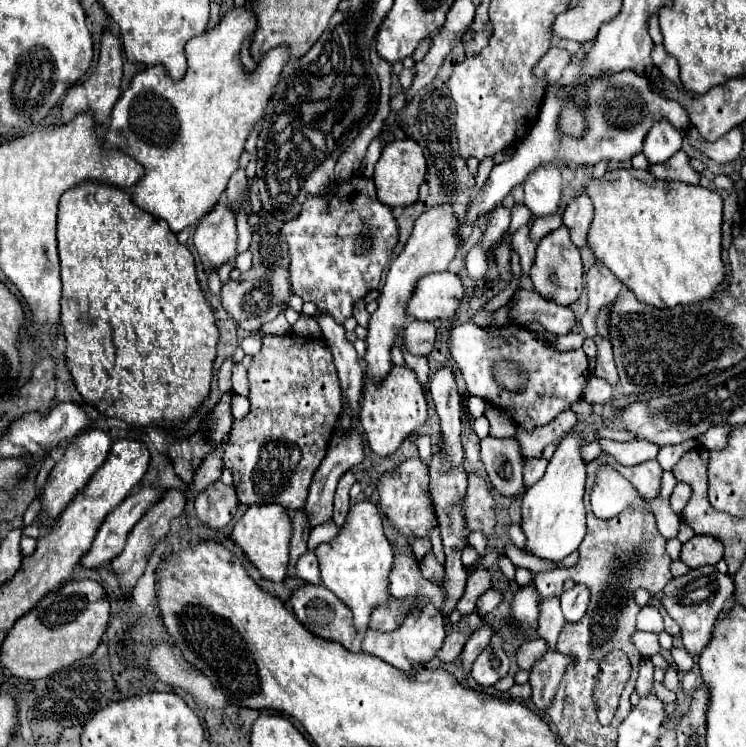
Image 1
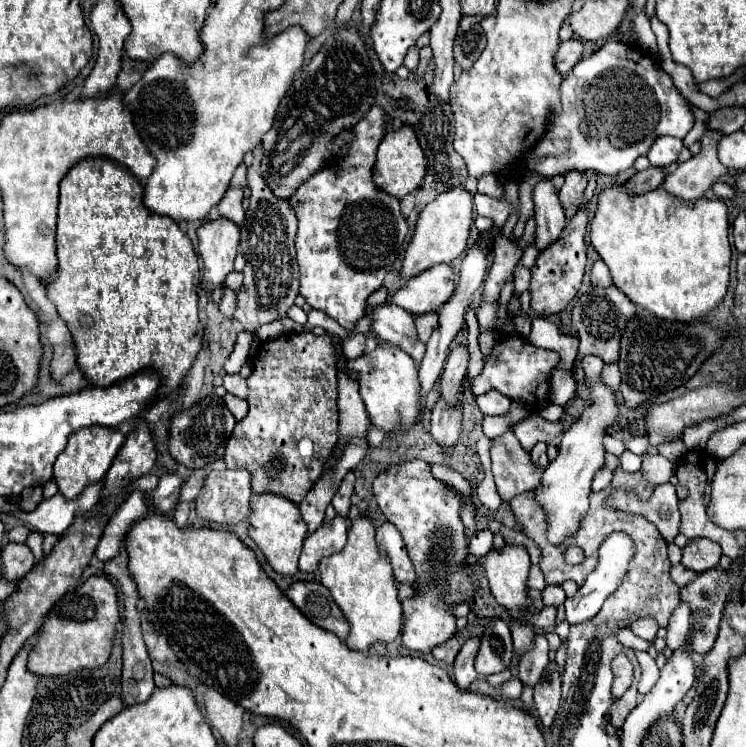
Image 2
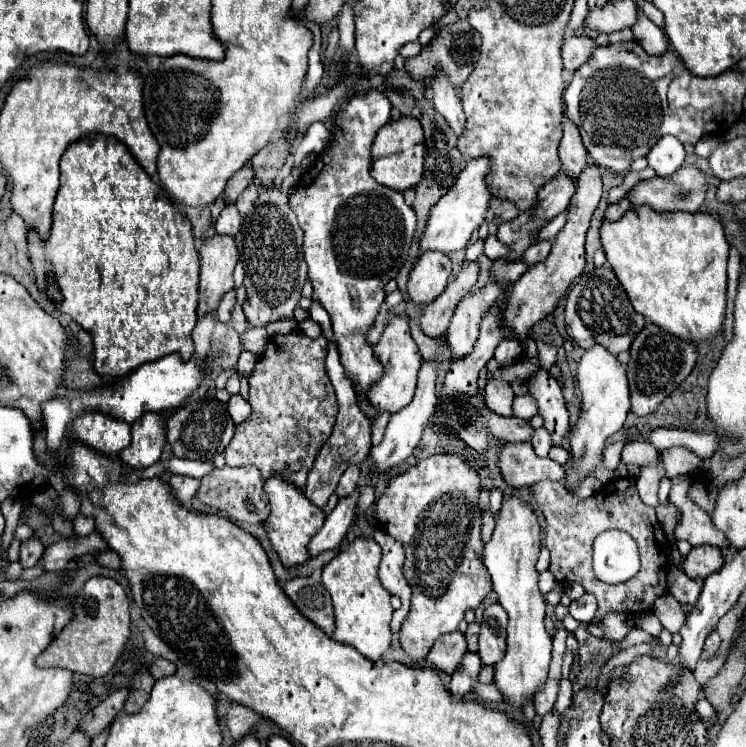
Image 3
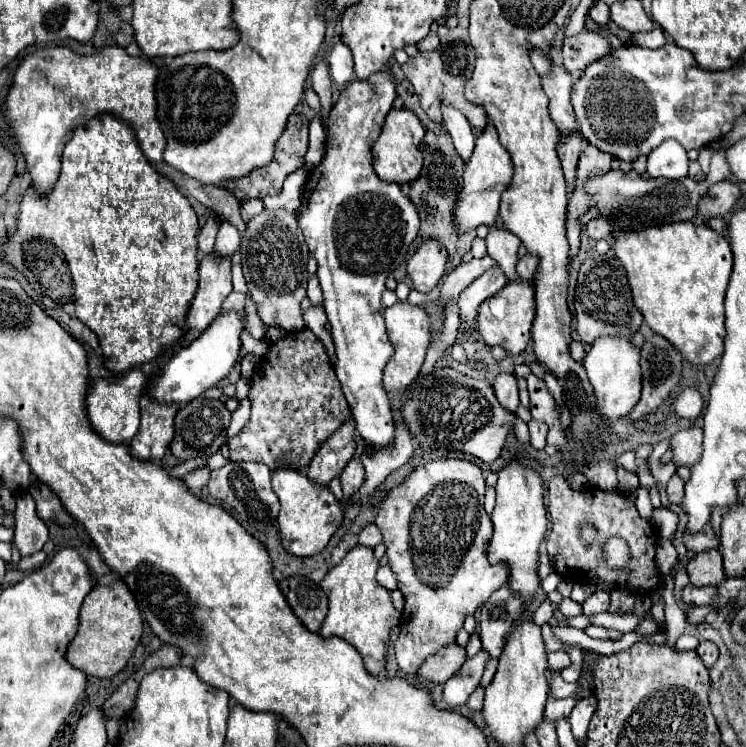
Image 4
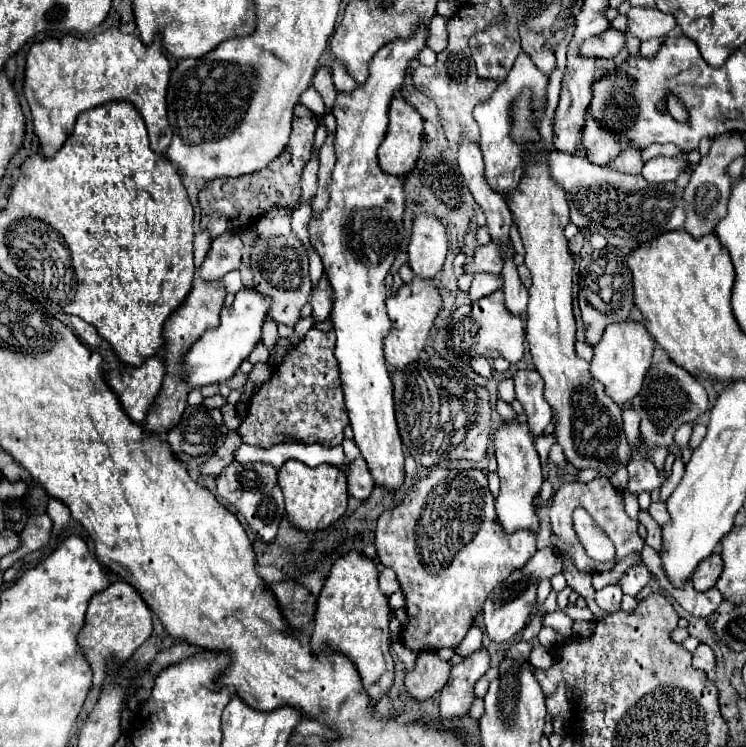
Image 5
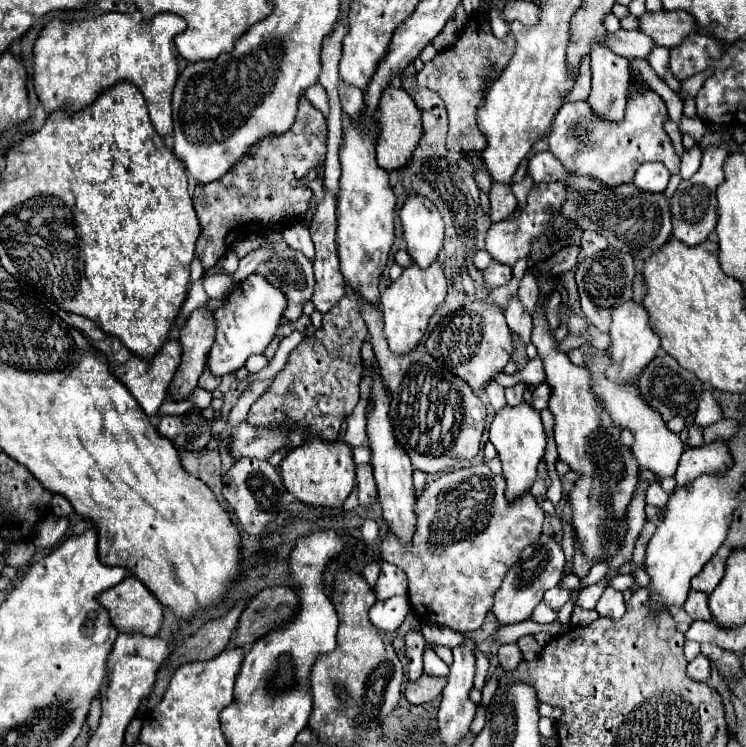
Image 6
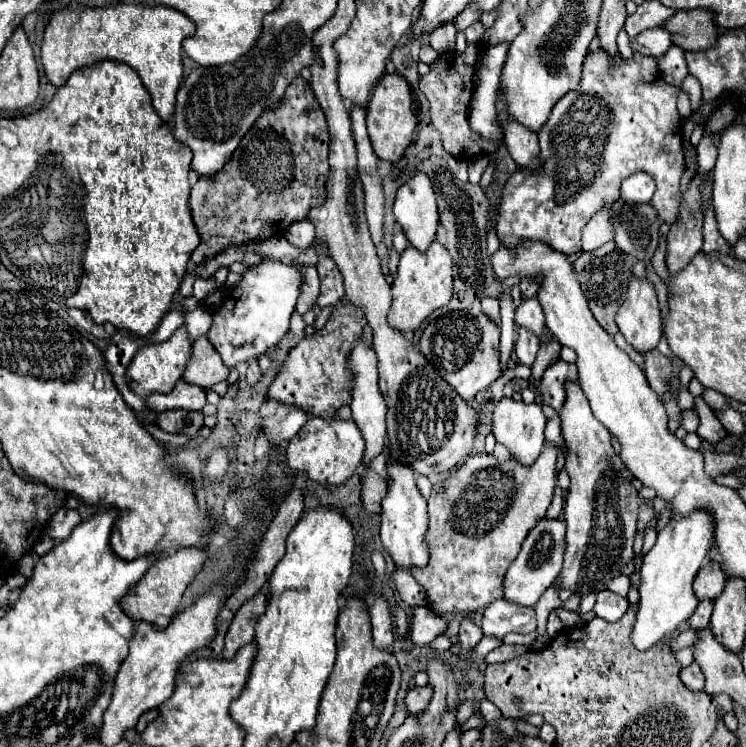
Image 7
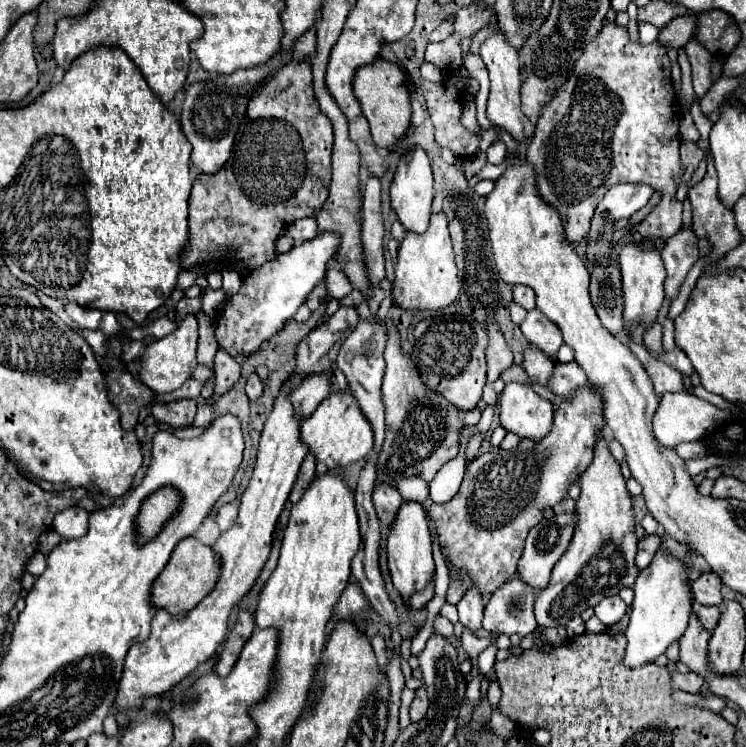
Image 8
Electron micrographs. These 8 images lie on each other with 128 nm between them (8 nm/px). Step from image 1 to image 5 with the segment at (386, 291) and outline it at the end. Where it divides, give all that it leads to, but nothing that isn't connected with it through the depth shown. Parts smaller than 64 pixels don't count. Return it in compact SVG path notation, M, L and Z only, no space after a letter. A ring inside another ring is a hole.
M520 54L512 66L512 70L508 72L504 84L500 84L496 88L496 92L492 94L492 98L480 106L474 108L474 118L480 126L480 150L482 150L482 158L484 158L484 178L488 180L488 186L494 192L502 192L508 194L512 192L522 176L522 146L516 144L510 138L510 110L512 110L512 102L522 94L524 88L530 88L534 98L532 98L532 108L536 114L536 120L540 120L540 116L544 114L544 102L546 102L546 88L548 88L548 76L544 76L530 60L528 54Z

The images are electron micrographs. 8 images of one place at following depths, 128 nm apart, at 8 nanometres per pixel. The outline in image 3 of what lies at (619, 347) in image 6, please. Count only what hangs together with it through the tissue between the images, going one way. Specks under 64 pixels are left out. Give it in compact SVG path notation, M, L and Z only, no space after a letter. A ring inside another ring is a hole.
M592 346L590 350L586 350L584 356L580 358L576 378L578 378L578 388L582 392L582 412L568 436L570 456L574 460L574 466L564 466L566 472L564 488L568 492L574 492L580 486L580 482L588 476L594 476L600 482L608 482L614 478L614 470L604 468L602 456L608 436L612 436L624 426L626 416L630 412L630 390L628 390L626 368L606 348Z

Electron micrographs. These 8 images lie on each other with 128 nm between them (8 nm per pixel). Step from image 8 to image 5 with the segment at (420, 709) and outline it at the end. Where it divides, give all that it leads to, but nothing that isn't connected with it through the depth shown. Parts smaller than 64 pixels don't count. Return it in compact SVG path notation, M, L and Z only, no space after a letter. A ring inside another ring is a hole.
M424 652L416 660L416 668L406 674L406 690L418 698L426 700L440 692L448 680L452 664L438 658L438 654Z

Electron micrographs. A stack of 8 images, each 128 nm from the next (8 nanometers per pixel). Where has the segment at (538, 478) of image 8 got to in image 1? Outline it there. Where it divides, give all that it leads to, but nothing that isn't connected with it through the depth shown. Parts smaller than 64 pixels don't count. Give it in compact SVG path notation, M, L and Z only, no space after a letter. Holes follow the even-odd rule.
M416 458L416 460L406 460L394 474L384 474L378 484L382 512L392 522L392 526L396 526L408 540L412 536L428 538L428 530L436 524L436 516L428 496L428 480L430 480L428 464ZM426 604L422 610L414 610L400 628L394 632L378 632L378 630L368 629L362 640L362 652L378 656L380 660L388 662L390 666L406 672L406 674L416 674L418 670L424 668L426 662L430 662L438 648L444 644L446 638L446 626L440 616L440 612L432 606Z

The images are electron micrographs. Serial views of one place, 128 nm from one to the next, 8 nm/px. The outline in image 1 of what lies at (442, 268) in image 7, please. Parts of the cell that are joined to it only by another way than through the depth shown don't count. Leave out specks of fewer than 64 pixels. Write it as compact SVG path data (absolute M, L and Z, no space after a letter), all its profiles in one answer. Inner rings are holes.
M394 366L380 384L366 384L360 406L360 430L370 450L378 456L390 456L396 448L426 420L426 394L410 368Z

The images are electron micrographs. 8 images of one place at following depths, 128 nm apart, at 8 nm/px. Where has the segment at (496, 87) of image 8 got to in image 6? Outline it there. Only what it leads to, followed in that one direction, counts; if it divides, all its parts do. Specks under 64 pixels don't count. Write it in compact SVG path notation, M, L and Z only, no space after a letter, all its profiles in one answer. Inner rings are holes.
M536 152L528 158L528 170L536 184L548 180L560 180L568 184L568 200L564 202L564 216L572 220L580 230L594 230L602 234L612 248L632 254L634 262L642 266L656 248L666 244L672 236L672 212L670 200L664 194L640 192L632 182L608 186L592 180L592 176L572 176L552 152Z

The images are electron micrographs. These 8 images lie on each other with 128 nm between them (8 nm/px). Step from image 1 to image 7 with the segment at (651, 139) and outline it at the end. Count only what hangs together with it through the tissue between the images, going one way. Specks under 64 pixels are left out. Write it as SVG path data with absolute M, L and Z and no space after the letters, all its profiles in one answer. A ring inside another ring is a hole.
M636 172L636 176L630 176L628 180L624 180L622 190L620 190L620 198L628 204L644 204L650 202L654 196L654 180L652 176L644 174L644 172Z

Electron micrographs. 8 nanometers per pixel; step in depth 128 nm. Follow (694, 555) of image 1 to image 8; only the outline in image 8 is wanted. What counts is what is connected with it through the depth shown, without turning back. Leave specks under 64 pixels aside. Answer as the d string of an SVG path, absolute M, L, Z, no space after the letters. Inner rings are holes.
M704 572L692 582L692 594L696 602L704 606L718 606L722 602L722 580L714 576L714 572Z

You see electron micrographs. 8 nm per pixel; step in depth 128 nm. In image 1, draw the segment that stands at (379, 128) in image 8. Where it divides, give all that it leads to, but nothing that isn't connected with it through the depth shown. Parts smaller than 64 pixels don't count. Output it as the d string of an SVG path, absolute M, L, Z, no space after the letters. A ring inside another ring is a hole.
M404 138L404 140L390 140L384 146L372 180L378 192L378 200L392 208L392 206L414 204L418 200L418 188L424 182L424 176L426 176L426 160L420 146L414 140Z

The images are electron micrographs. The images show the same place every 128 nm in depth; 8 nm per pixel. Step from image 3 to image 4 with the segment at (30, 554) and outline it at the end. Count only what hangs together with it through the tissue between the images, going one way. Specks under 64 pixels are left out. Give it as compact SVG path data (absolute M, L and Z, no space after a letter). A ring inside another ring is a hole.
M20 492L16 496L16 534L14 534L14 544L18 546L22 556L30 556L34 552L40 552L44 544L48 542L48 528L44 520L38 518L36 514L36 504L28 492Z

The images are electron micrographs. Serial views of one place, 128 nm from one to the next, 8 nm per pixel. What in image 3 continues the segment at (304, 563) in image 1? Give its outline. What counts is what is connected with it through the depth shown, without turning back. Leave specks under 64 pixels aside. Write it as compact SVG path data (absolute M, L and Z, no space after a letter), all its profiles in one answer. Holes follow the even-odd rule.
M354 492L352 496L348 496L336 504L336 508L326 516L320 532L316 536L312 536L312 540L308 542L308 558L316 558L318 554L326 552L326 550L334 550L344 542L346 532L348 532L350 524L354 522L356 502L358 502L358 492Z

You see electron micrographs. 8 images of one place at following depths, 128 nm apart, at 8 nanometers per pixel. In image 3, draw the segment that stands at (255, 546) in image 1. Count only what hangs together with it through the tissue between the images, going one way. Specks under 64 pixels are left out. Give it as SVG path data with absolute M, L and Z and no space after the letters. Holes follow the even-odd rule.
M270 478L264 482L264 492L268 496L270 502L270 516L264 524L268 540L272 544L272 548L278 552L280 562L290 568L290 566L298 566L298 564L306 564L308 560L308 550L306 544L310 542L310 538L320 530L320 526L324 524L326 514L316 508L314 504L310 504L310 500L302 494L302 490L298 490L296 486L292 488L292 484L278 480L278 478Z

